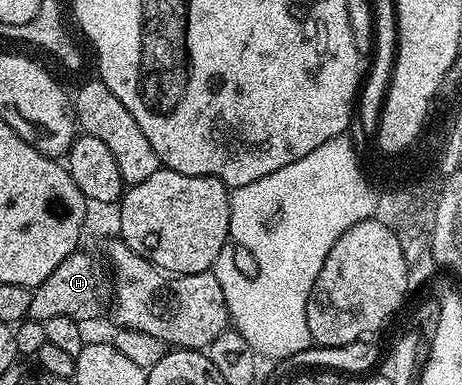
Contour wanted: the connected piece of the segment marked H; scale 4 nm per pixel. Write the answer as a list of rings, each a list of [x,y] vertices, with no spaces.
[[[79,250],[64,258],[64,262],[60,262],[60,266],[56,266],[56,270],[52,270],[52,274],[48,274],[48,278],[33,289],[29,319],[44,322],[48,318],[67,316],[79,322],[94,320],[105,304],[107,307],[111,292],[105,269],[102,270],[85,250]]]

